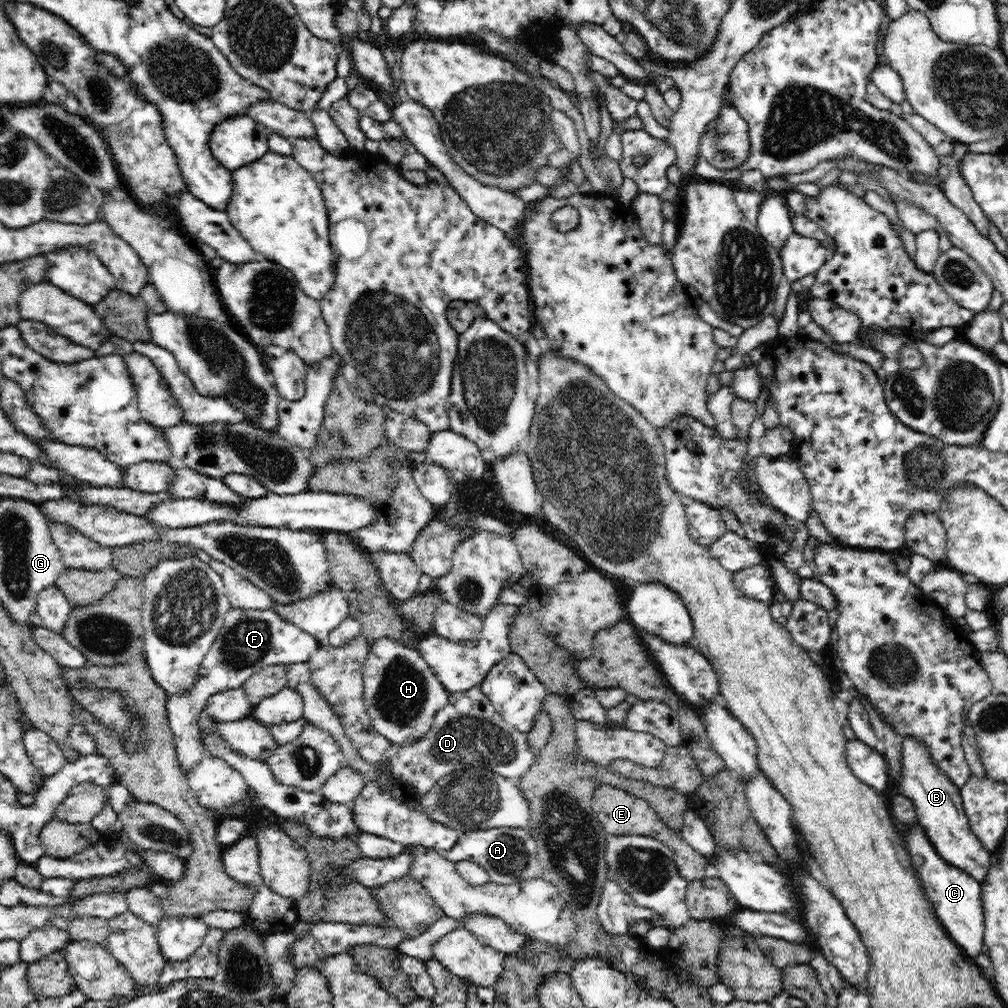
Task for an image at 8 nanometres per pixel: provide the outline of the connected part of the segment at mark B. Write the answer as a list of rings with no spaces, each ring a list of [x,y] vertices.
[[[904,736],[901,756],[901,778],[898,790],[907,796],[914,805],[917,814],[917,824],[928,833],[928,840],[938,849],[939,855],[948,864],[962,868],[970,876],[974,876],[980,884],[988,876],[989,868],[994,861],[994,854],[987,851],[979,841],[979,837],[972,832],[967,813],[963,809],[963,800],[959,788],[941,772],[938,764],[931,759],[930,748],[924,740],[916,736]]]

